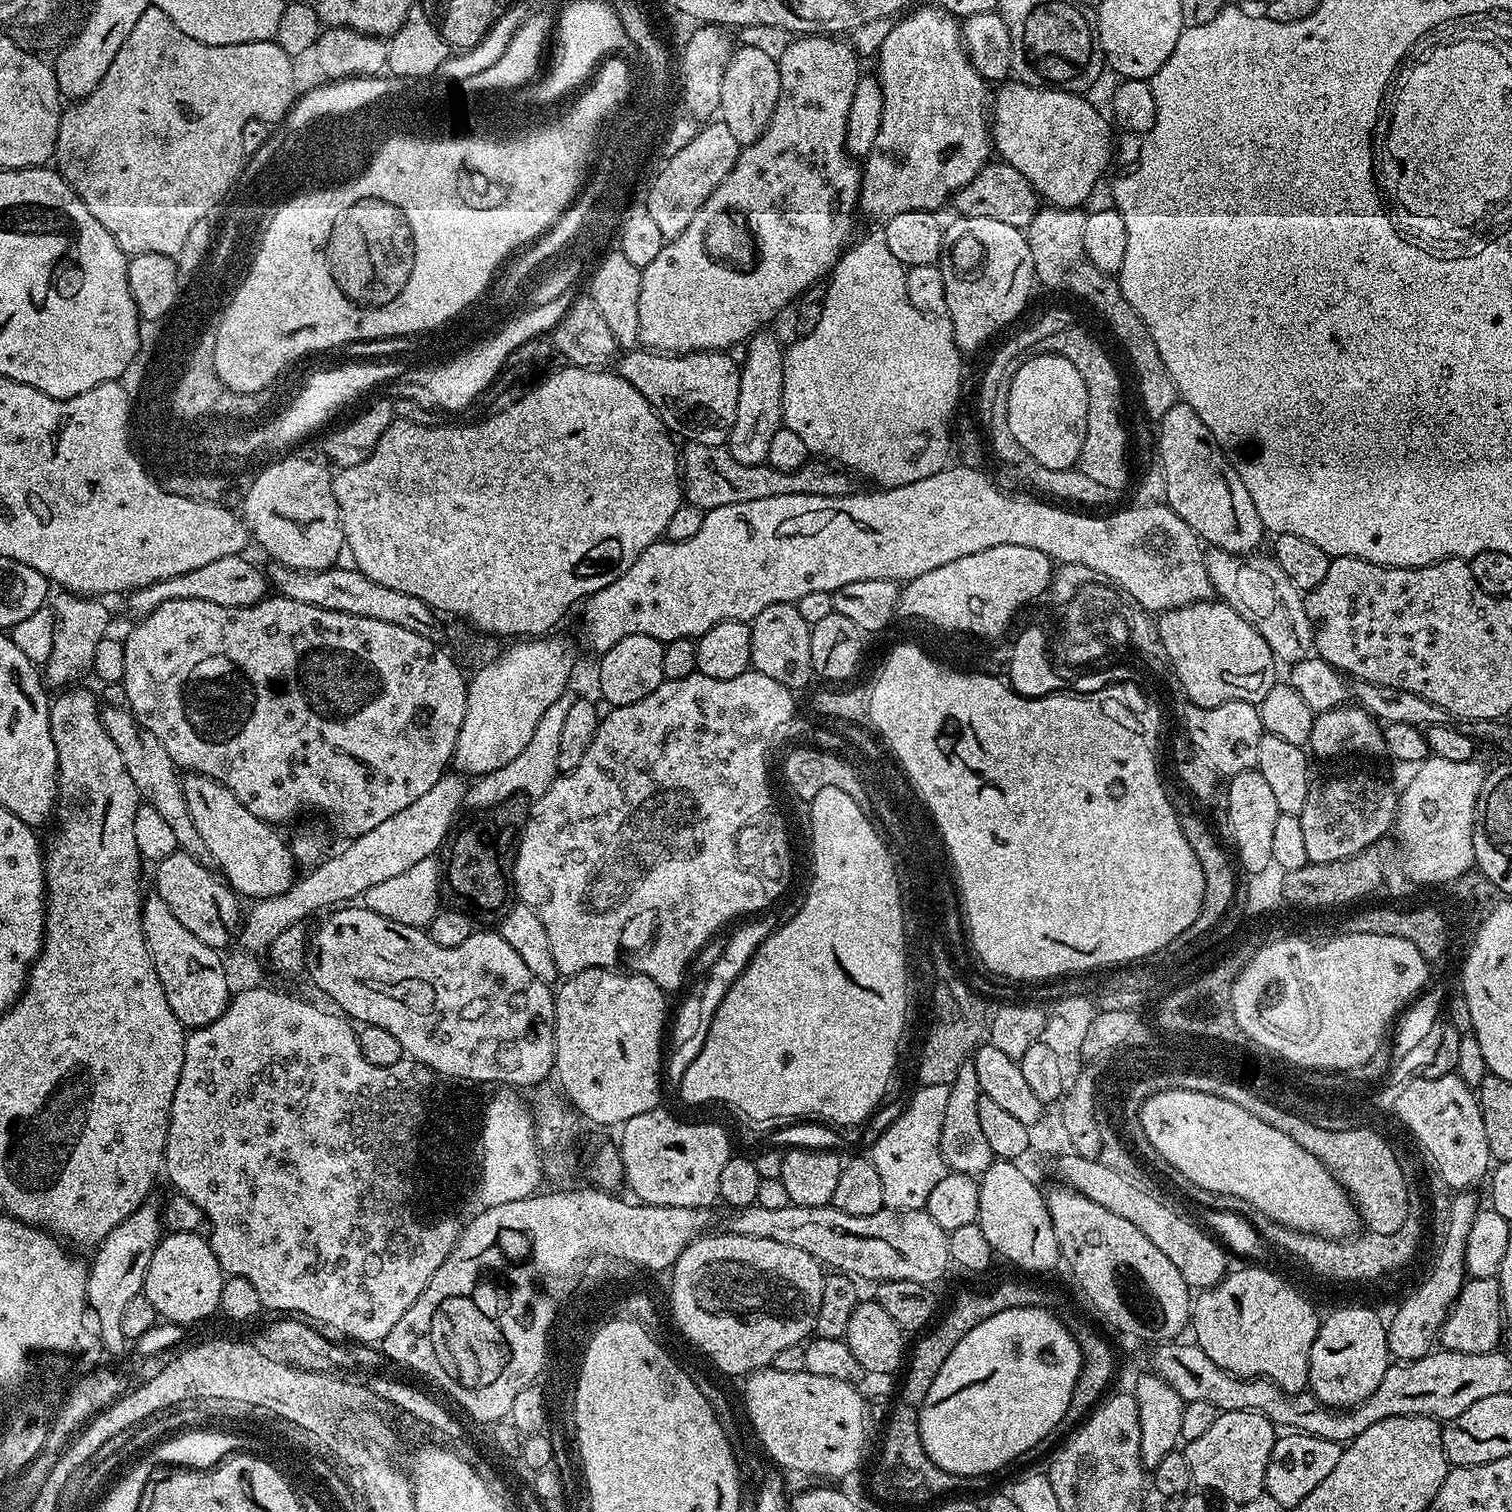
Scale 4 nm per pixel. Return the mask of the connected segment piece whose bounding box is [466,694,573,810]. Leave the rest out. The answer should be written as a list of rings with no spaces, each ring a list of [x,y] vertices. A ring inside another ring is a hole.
[[[568,694],[558,698],[558,702],[551,704],[546,710],[546,714],[542,714],[538,726],[534,726],[534,738],[530,738],[530,742],[526,742],[522,754],[518,754],[518,758],[514,758],[514,762],[486,774],[469,787],[466,797],[466,804],[469,809],[471,807],[480,808],[479,810],[495,808],[496,805],[511,801],[512,797],[521,794],[535,798],[542,795],[556,781],[558,775],[558,741],[562,735],[562,725],[566,713],[570,711],[572,701],[573,697]]]

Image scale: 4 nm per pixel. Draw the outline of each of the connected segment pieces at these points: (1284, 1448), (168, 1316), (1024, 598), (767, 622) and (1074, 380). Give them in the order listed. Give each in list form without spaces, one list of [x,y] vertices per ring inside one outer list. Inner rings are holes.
[[[1292,1430],[1281,1435],[1266,1466],[1264,1491],[1267,1499],[1281,1504],[1284,1510],[1292,1509],[1295,1504],[1302,1502],[1302,1498],[1306,1498],[1306,1494],[1310,1494],[1310,1490],[1314,1490],[1314,1486],[1318,1486],[1318,1482],[1322,1482],[1322,1478],[1326,1478],[1326,1474],[1330,1474],[1330,1470],[1334,1470],[1334,1466],[1338,1466],[1341,1451],[1341,1445],[1321,1436],[1313,1436],[1311,1432]]]
[[[168,1232],[154,1250],[142,1294],[154,1306],[157,1317],[190,1326],[195,1320],[204,1320],[219,1309],[226,1276],[211,1243],[202,1237],[200,1232]]]
[[[1003,544],[978,550],[974,554],[966,554],[966,558],[954,558],[954,562],[938,566],[938,570],[918,574],[918,578],[907,581],[900,589],[898,612],[901,617],[909,616],[924,625],[927,619],[944,622],[956,618],[969,606],[984,605],[994,621],[992,632],[1000,632],[1001,629],[1008,632],[1012,615],[1020,607],[1033,603],[1028,596],[1035,601],[1049,589],[1054,578],[1052,568],[1054,561],[1042,554],[1042,550],[1034,550],[1030,546]]]
[[[795,603],[766,606],[766,610],[762,610],[762,614],[754,617],[750,623],[750,658],[755,671],[793,690],[804,688],[814,680],[810,658],[812,630],[806,618],[798,614]]]
[[[1045,354],[1025,360],[1009,384],[1009,426],[1014,438],[1042,466],[1050,470],[1071,469],[1079,461],[1082,442],[1088,433],[1088,395],[1082,374],[1063,354]]]

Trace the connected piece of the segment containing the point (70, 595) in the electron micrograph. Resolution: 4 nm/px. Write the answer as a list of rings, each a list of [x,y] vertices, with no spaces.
[[[60,590],[55,593],[50,604],[56,615],[53,624],[53,649],[47,663],[43,665],[42,676],[56,690],[75,685],[79,681],[76,679],[84,671],[87,673],[91,669],[94,650],[98,650],[98,642],[106,639],[107,632],[104,631],[108,628],[108,612],[100,604],[103,603],[78,596],[75,592]]]

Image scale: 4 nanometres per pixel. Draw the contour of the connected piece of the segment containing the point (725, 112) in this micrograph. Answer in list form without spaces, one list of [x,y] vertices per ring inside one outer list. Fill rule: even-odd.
[[[737,47],[725,68],[720,91],[718,116],[734,134],[737,145],[754,144],[768,120],[772,117],[774,106],[780,93],[780,65],[769,58],[763,50]]]

